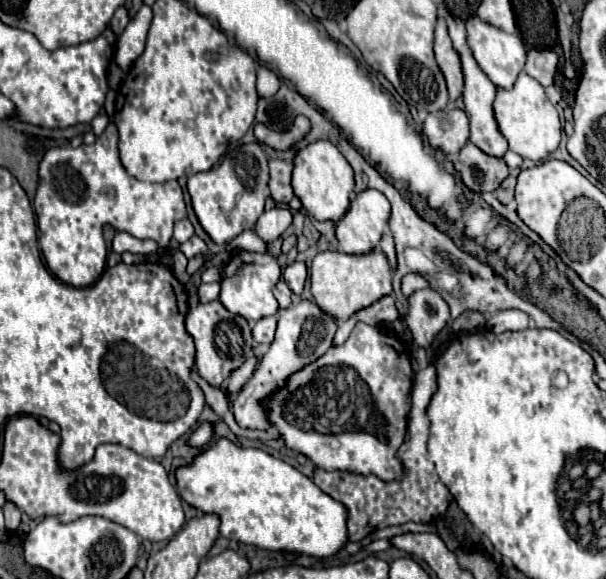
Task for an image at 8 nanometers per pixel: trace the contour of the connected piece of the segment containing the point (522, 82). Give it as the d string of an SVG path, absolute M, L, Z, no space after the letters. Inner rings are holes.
M527 72L519 74L511 90L497 88L493 110L495 110L499 132L507 138L509 148L517 152L521 158L529 158L537 162L549 156L559 146L559 138L561 138L559 114L555 106L549 102L549 98L545 96L543 86L539 86L539 82L535 82L535 78L531 78Z

